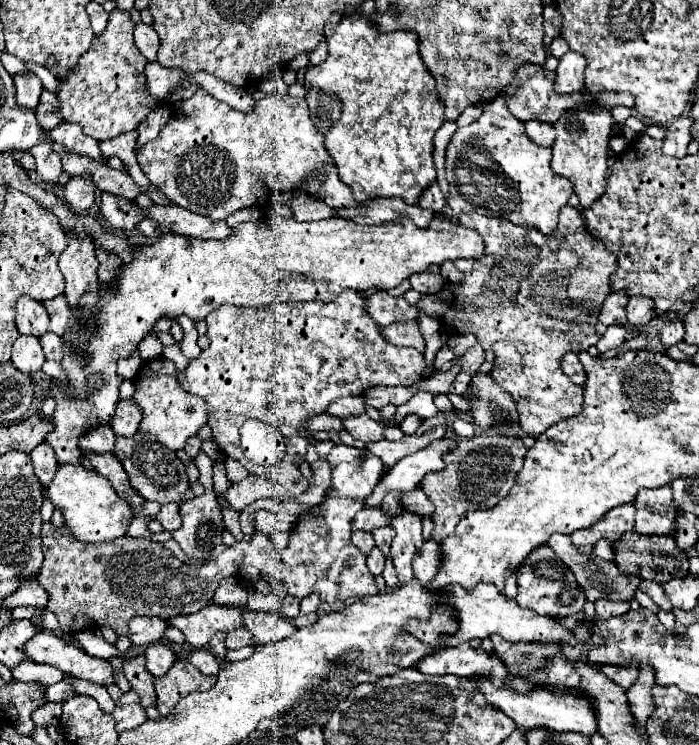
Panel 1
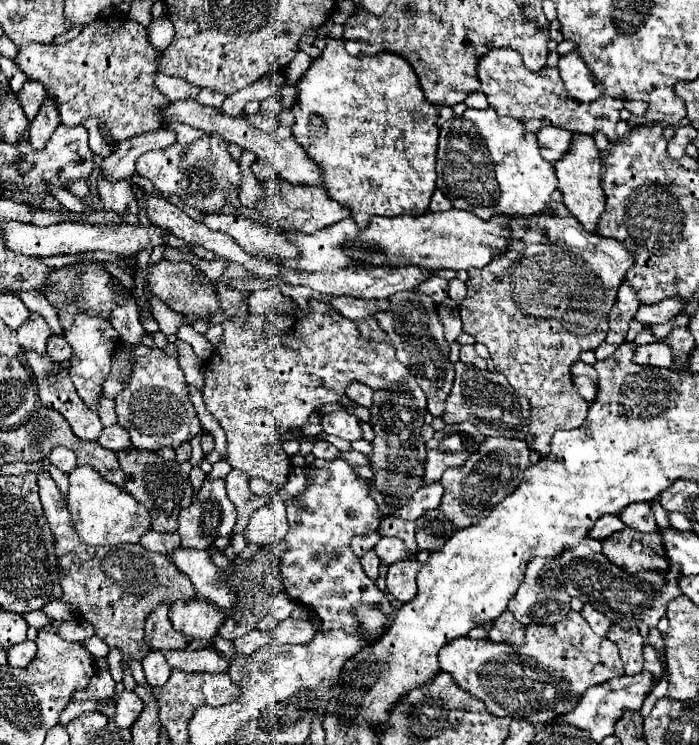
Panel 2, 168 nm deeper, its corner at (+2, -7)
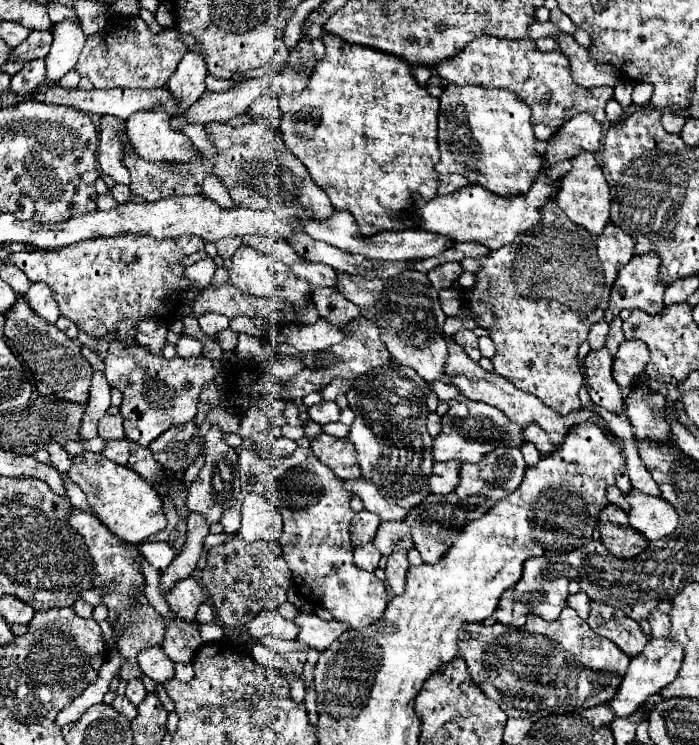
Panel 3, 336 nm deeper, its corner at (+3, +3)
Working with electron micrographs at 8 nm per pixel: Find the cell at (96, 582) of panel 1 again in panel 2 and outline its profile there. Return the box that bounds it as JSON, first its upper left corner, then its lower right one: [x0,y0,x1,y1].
[37,472,195,668]

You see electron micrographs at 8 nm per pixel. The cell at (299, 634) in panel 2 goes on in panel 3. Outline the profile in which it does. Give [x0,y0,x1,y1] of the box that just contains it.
[296,614,348,650]

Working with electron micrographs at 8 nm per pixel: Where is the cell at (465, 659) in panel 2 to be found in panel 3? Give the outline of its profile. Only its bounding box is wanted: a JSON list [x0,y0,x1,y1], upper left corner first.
[458,608,630,720]

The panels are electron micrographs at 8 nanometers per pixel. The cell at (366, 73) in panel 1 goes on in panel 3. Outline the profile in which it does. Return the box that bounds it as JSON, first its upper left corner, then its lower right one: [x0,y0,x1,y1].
[280,34,440,236]

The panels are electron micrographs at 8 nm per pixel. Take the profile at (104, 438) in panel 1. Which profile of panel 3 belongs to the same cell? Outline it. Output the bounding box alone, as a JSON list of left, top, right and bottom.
[4,296,90,404]

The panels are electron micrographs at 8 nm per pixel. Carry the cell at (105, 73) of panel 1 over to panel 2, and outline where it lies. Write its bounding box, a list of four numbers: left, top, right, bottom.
[15,16,167,142]

